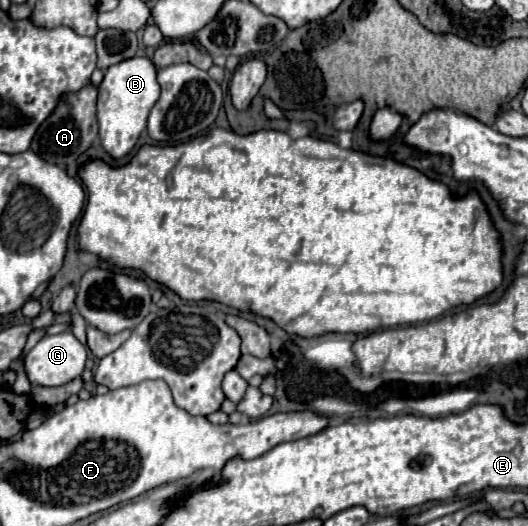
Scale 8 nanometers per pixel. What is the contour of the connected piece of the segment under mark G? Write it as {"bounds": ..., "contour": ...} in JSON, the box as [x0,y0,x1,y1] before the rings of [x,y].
{"bounds":[26,331,86,387],"contour":[[[72,331],[46,335],[26,355],[26,373],[32,385],[58,387],[82,375],[86,357],[86,347]]]}

